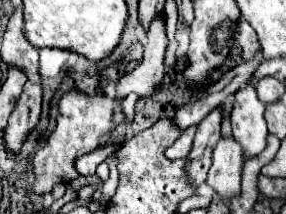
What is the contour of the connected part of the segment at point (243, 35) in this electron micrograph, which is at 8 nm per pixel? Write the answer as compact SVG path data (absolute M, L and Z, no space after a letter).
M238 19L238 29L236 29L236 41L242 47L242 57L248 61L254 57L254 53L260 49L256 31L250 27L250 23L246 23L246 19Z

